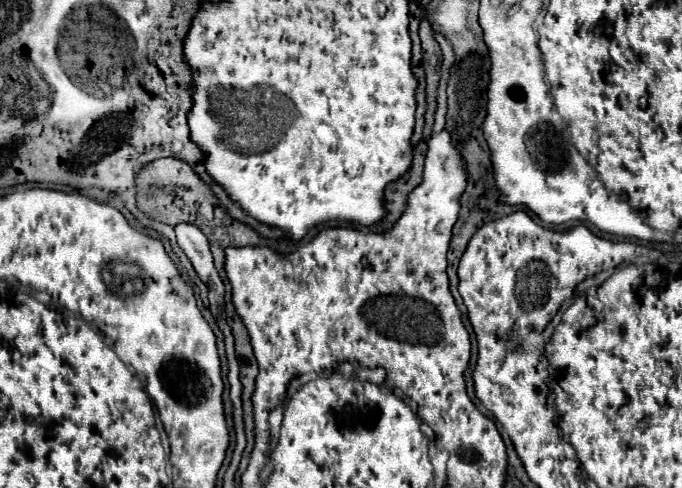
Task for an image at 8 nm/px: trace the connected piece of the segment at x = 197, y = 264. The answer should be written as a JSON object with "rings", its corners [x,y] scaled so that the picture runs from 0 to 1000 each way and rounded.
{"rings":[[[264,457],[264,461],[258,461],[258,490],[261,490],[261,502],[267,506],[267,514],[273,518],[273,527],[282,535],[290,568],[299,580],[323,580],[326,584],[326,572],[323,572],[320,555],[314,551],[311,523],[308,523],[299,477],[287,461]]]}

